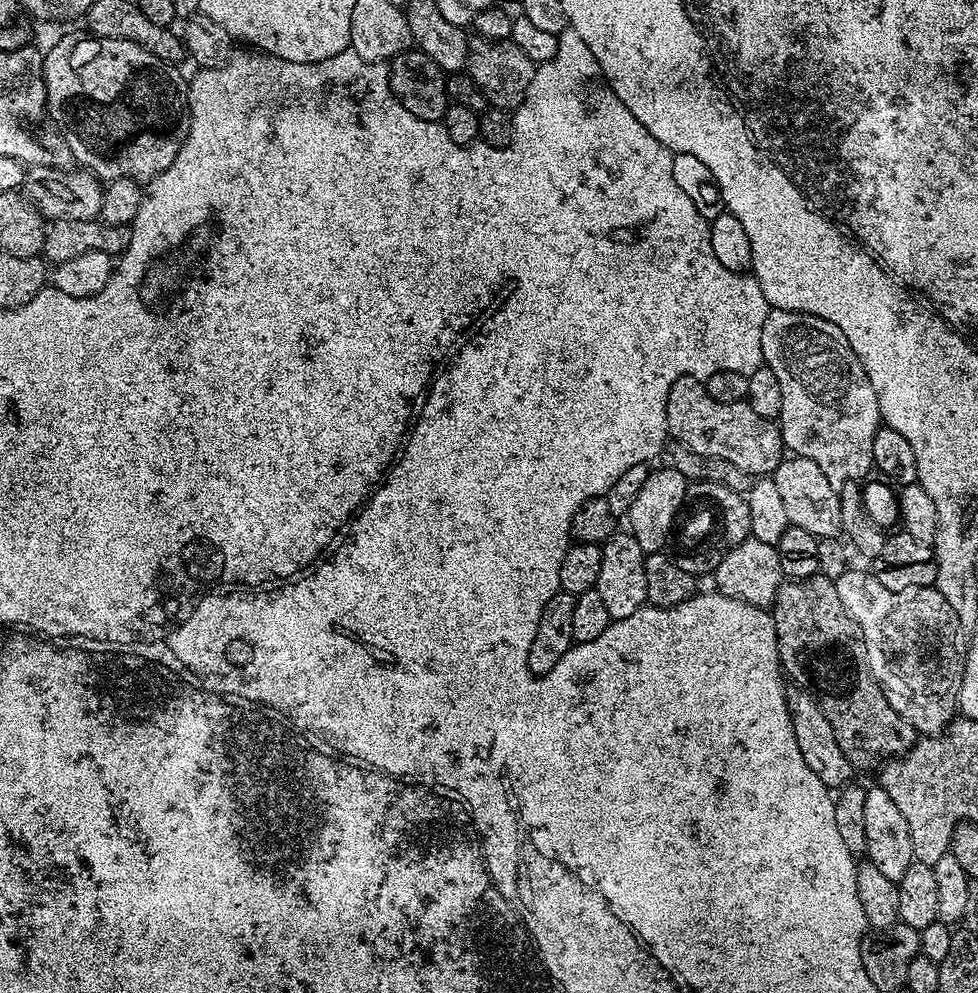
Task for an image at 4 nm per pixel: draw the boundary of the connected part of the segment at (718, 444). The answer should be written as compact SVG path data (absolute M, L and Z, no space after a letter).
M694 376L678 378L674 386L670 386L670 394L666 398L666 426L669 437L675 443L686 446L701 458L726 458L726 462L734 462L734 466L746 470L746 474L754 478L767 477L786 459L784 439L776 420L767 420L762 418L762 414L754 414L754 410L750 410L750 406L743 400L714 402L703 383Z

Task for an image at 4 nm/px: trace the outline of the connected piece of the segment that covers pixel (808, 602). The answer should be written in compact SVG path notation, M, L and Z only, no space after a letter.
M819 574L805 580L785 579L776 599L770 605L770 611L776 627L781 669L793 685L803 688L816 699L822 714L826 714L826 722L830 722L834 729L834 739L838 742L838 747L842 749L842 754L846 754L853 769L868 768L871 764L876 766L885 758L908 753L916 743L918 733L910 721L900 716L900 708L891 704L893 701L889 693L885 689L884 693L876 685L876 676L868 665L870 649L860 635L860 627L842 606L842 598L838 598L836 581Z

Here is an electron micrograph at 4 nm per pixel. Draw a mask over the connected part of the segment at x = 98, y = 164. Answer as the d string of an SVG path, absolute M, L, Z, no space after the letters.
M84 34L81 40L71 40L70 37L64 36L49 52L45 51L43 57L48 117L56 123L56 129L66 138L75 163L81 169L91 172L93 176L104 182L117 180L118 178L130 178L131 180L147 182L153 180L162 170L166 170L166 166L170 166L174 162L174 158L188 133L188 120L186 119L186 88L182 80L180 84L180 76L172 69L175 67L171 63L160 60L154 54L150 54L150 50L146 50L129 40L102 38L91 34Z

